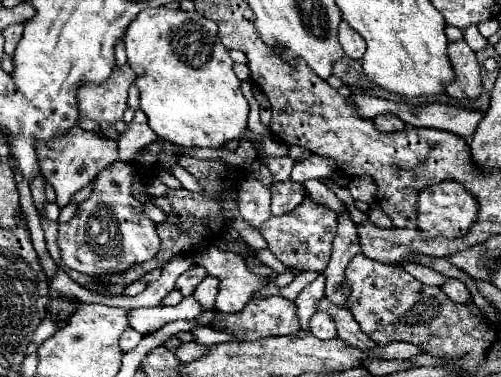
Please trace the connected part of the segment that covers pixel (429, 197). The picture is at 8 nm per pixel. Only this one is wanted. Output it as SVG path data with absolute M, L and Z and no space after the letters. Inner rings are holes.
M443 180L441 184L433 184L429 188L423 188L417 196L417 228L425 238L459 238L465 236L475 222L479 212L479 204L473 198L473 194L455 180Z

